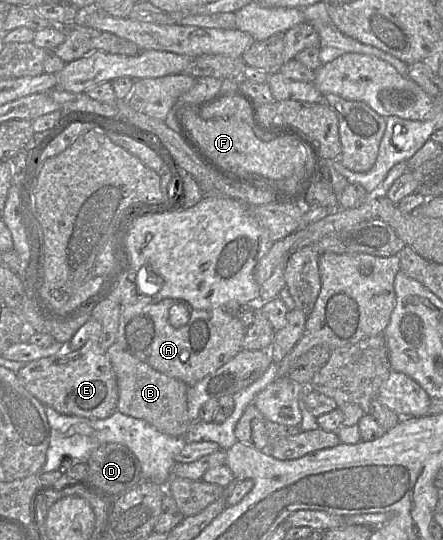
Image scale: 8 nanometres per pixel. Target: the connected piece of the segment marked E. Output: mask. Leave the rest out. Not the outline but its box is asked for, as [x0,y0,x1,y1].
[16,340,117,419]

